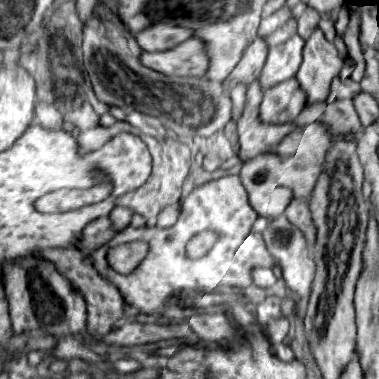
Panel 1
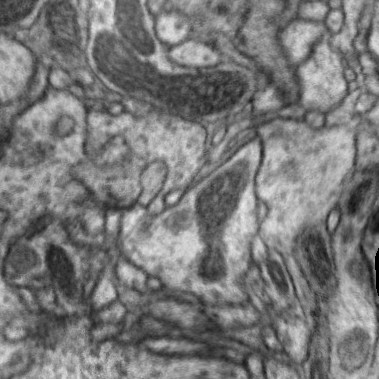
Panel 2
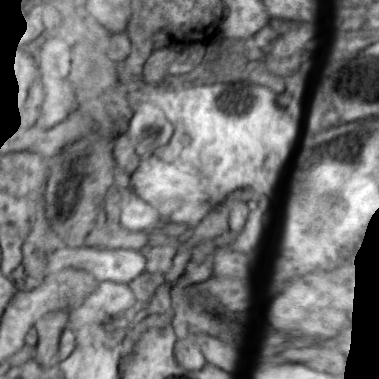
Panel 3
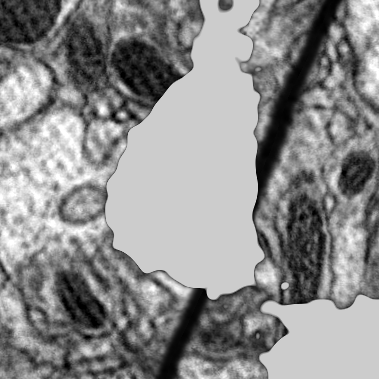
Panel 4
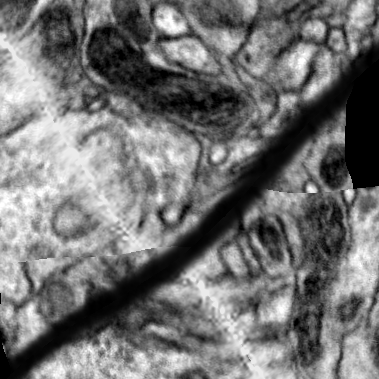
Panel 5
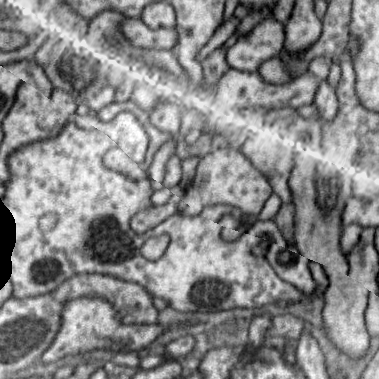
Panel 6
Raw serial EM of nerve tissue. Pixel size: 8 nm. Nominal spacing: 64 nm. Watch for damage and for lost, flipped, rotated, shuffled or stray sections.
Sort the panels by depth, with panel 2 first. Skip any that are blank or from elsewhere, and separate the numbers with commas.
2, 5, 4, 1, 6, 3

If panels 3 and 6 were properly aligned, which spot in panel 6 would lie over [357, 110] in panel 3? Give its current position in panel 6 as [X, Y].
[38, 305]

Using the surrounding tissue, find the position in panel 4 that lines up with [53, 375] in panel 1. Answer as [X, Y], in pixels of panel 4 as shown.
[92, 377]

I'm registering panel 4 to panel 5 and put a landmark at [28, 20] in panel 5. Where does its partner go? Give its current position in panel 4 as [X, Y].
[52, 27]

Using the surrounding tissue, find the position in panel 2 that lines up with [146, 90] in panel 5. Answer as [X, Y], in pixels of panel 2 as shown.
[160, 97]

